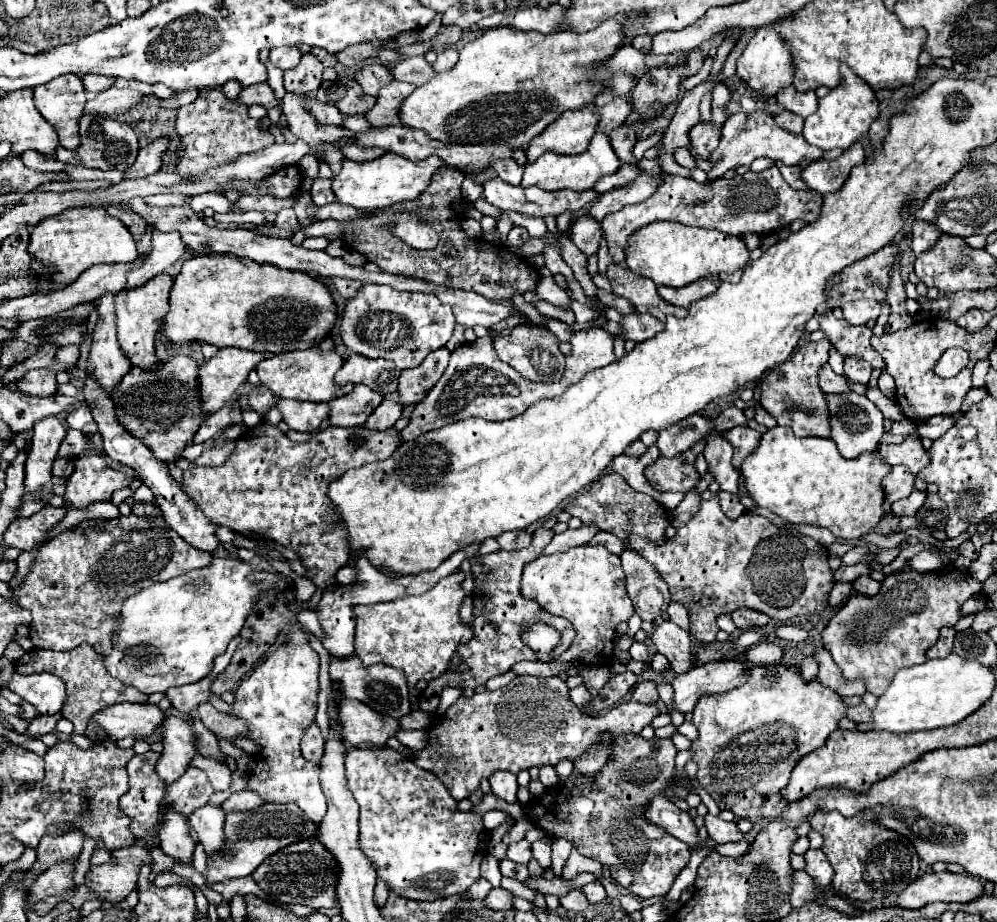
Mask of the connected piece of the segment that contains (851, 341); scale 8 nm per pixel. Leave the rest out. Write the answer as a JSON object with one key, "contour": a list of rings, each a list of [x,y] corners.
{"contour":[[[833,314],[821,316],[821,330],[829,336],[829,342],[843,356],[857,356],[869,362],[873,368],[883,368],[881,356],[871,348],[871,330],[867,326],[853,326],[847,320],[837,320]]]}

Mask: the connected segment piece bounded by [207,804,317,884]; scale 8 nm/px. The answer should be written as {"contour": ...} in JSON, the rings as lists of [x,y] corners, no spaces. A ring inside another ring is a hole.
{"contour":[[[263,804],[249,812],[233,812],[225,818],[225,852],[213,854],[207,858],[209,872],[207,882],[221,882],[227,878],[249,876],[267,856],[273,852],[297,842],[317,836],[317,824],[297,808],[297,804]]]}

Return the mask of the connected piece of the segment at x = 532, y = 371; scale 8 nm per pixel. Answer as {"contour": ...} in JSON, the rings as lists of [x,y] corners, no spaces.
{"contour":[[[519,326],[511,334],[495,336],[495,350],[503,362],[513,366],[521,376],[535,382],[555,382],[561,380],[565,372],[565,356],[559,350],[559,340],[553,332],[539,326]]]}

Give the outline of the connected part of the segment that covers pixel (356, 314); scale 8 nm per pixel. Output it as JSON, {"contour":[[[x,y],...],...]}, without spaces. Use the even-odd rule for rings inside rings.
{"contour":[[[363,284],[357,298],[347,302],[339,330],[343,344],[349,348],[349,352],[363,354],[367,358],[393,360],[397,368],[407,370],[419,366],[429,352],[443,348],[451,338],[453,328],[455,328],[455,316],[449,304],[443,304],[435,294],[397,292],[391,286]],[[385,314],[395,318],[395,326],[379,324],[379,328],[373,330],[367,328],[373,316],[385,316]]]}

